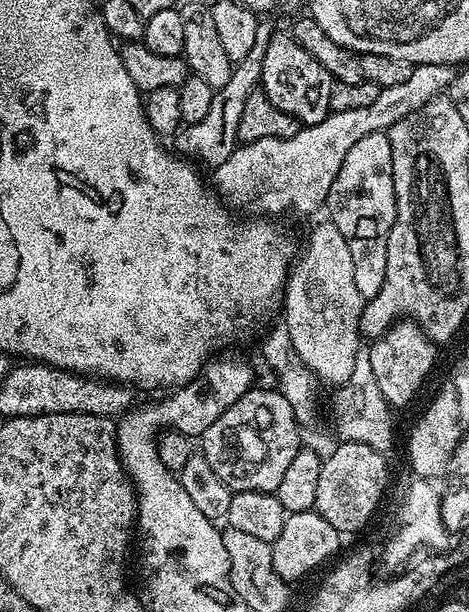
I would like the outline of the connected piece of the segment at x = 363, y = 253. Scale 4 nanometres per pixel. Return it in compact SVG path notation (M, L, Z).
M379 131L372 135L364 135L364 139L356 139L356 143L348 147L348 155L344 155L344 163L340 163L340 171L336 171L336 179L332 179L325 208L330 209L329 220L333 221L336 227L340 227L340 235L344 235L344 240L348 243L356 288L360 290L360 295L363 299L380 295L380 287L384 287L384 279L388 271L388 235L398 214L392 179L392 143L389 132Z

